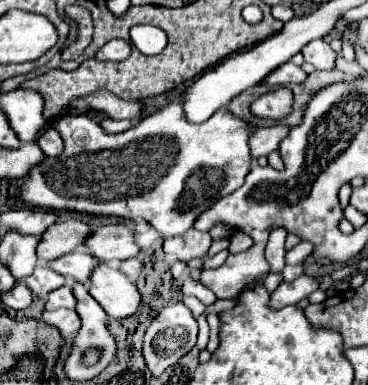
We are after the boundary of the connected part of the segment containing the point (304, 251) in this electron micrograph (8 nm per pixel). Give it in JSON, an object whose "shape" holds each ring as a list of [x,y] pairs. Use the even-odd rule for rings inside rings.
{"shape":[[[303,241],[303,243],[295,245],[291,251],[287,251],[285,261],[287,261],[287,265],[299,265],[299,263],[303,263],[311,253],[313,253],[313,245],[307,243],[307,241]]]}

